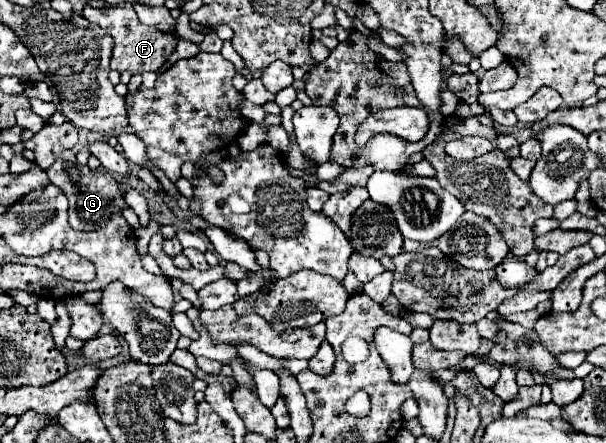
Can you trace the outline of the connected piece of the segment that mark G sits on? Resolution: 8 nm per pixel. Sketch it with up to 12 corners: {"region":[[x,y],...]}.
{"region":[[63,152],[47,170],[73,230],[99,230],[125,200],[103,170]]}

